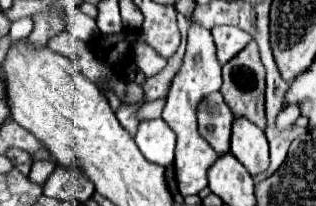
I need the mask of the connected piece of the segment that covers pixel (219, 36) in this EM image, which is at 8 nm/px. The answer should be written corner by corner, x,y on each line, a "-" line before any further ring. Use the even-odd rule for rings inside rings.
216,26
212,30
212,36
214,36
214,42
216,42
216,54
218,54
218,60
220,64
226,64
230,58
234,58
252,38
234,28
234,26

